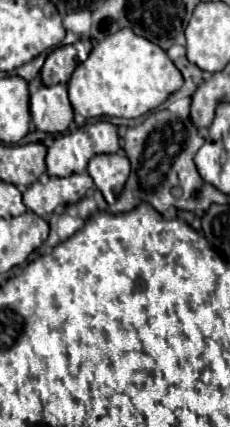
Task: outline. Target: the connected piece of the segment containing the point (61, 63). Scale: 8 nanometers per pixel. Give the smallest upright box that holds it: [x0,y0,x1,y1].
[40,46,78,86]

